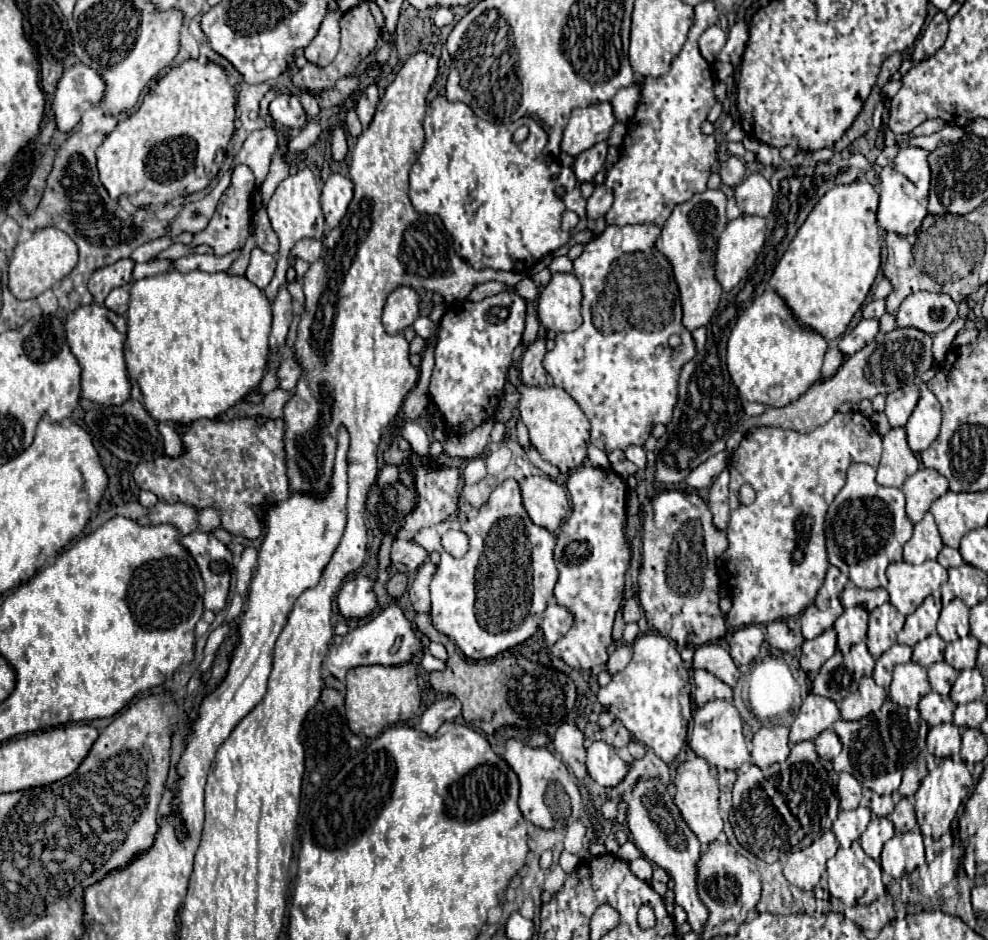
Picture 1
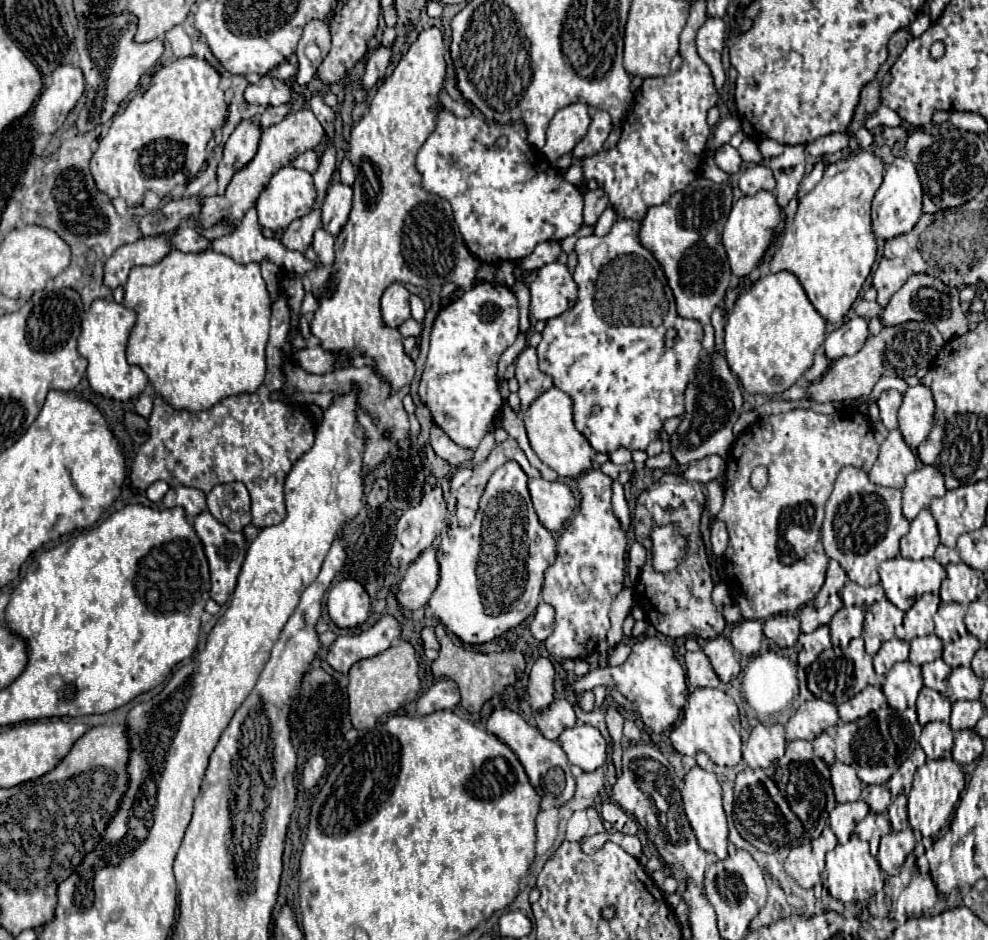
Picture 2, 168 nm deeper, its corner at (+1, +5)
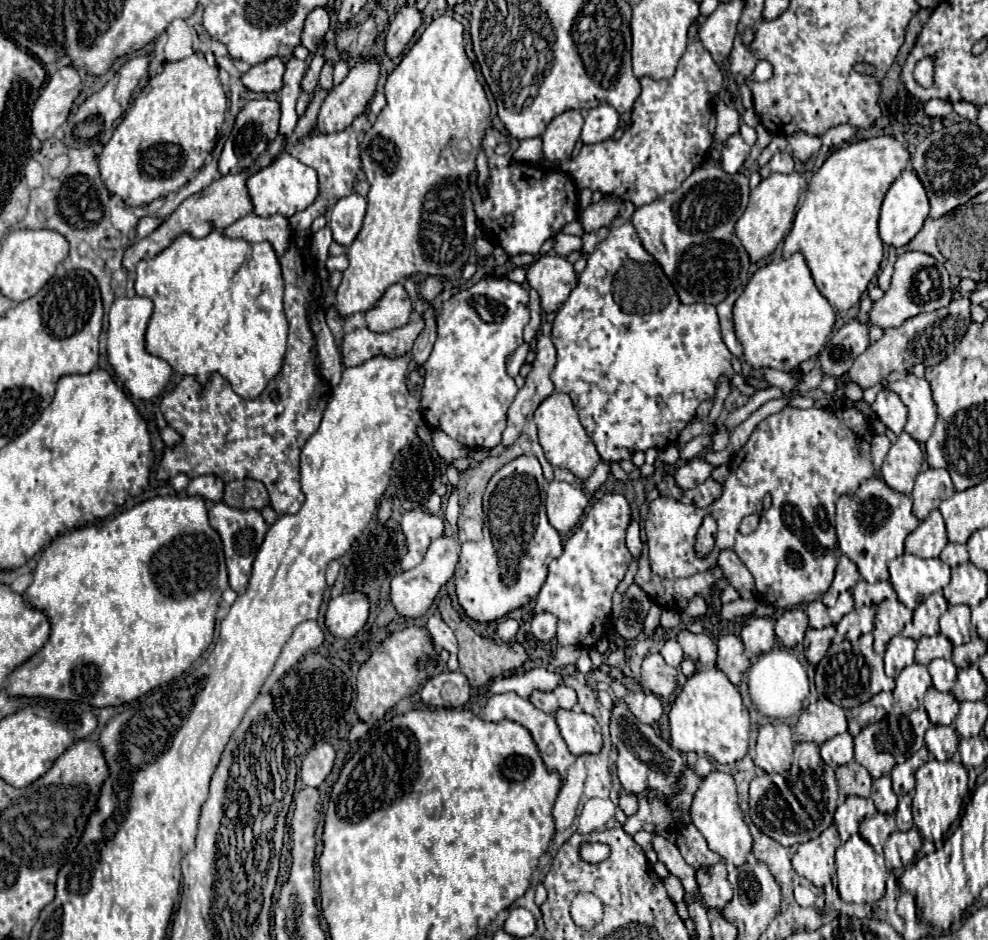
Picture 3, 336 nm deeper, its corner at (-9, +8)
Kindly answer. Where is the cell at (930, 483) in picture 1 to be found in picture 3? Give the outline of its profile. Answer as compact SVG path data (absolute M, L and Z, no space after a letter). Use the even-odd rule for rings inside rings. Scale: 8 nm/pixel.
M926 469L916 477L916 485L912 491L914 507L912 513L918 519L926 519L932 509L940 505L940 501L950 499L954 495L954 485L946 469Z

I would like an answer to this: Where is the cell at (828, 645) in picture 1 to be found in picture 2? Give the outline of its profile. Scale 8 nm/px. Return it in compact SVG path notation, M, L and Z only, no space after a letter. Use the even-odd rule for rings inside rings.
M820 626L818 630L810 632L810 634L800 634L798 642L796 642L796 650L798 650L798 664L802 668L810 666L818 654L826 648L830 648L830 630L828 626Z

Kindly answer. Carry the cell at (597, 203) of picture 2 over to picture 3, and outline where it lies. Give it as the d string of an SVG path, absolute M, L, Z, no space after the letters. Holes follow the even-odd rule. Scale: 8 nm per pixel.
M610 195L602 197L598 203L588 205L582 211L582 217L580 217L580 223L584 225L584 231L598 231L600 227L610 225L618 215L620 205L622 205L622 201L616 199L616 197L610 197Z

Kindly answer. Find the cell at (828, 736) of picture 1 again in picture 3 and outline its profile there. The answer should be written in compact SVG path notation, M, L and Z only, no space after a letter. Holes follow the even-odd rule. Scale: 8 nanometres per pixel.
M840 733L840 735L824 741L820 745L820 755L832 767L850 763L854 759L854 753L852 753L852 735L850 733Z

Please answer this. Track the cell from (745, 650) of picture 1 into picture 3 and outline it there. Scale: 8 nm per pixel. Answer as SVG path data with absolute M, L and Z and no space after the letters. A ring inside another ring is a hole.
M750 617L744 623L740 637L750 655L762 655L774 645L774 621L768 617Z

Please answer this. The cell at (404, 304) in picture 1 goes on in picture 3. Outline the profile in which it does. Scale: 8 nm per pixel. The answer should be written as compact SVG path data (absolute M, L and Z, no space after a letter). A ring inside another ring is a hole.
M394 283L386 289L382 299L366 313L366 321L368 327L376 333L392 331L408 323L412 309L412 301L402 283Z

